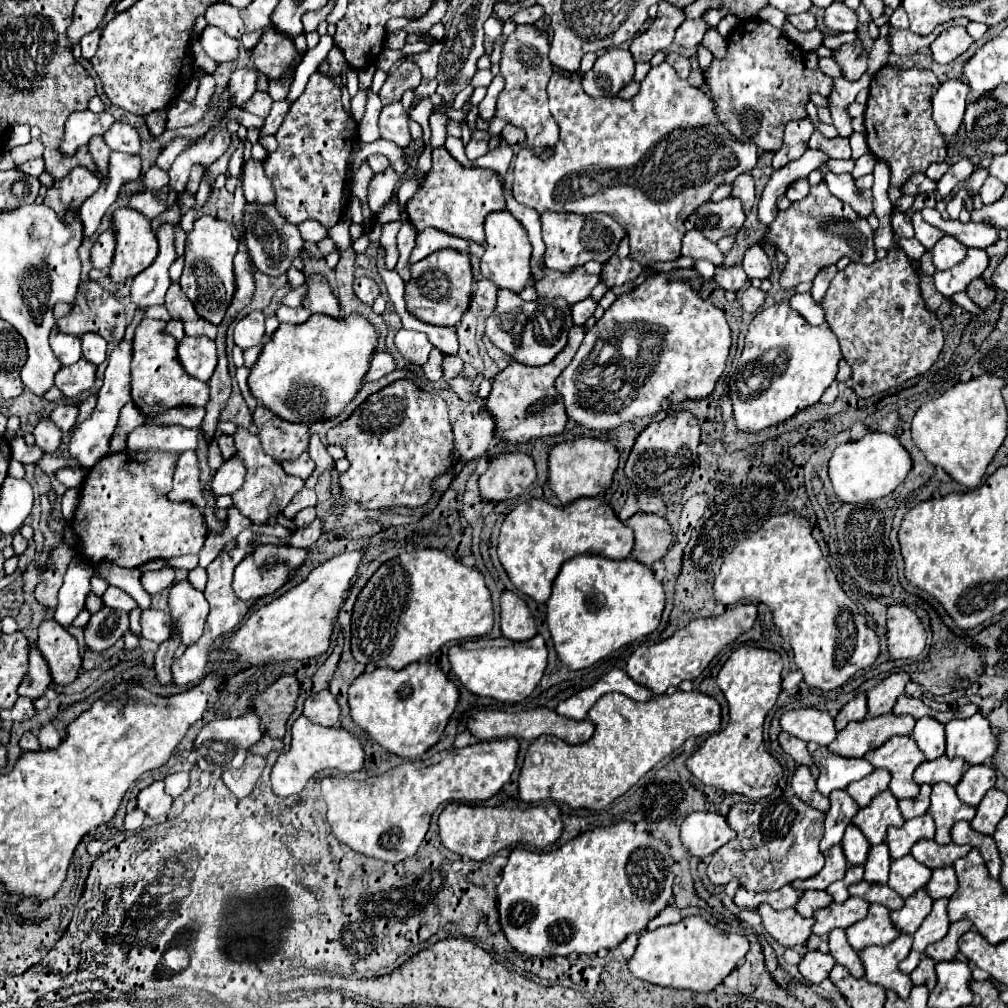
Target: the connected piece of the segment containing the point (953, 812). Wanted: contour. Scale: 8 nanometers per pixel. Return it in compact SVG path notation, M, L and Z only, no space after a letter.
M939 782L939 784L933 784L929 814L933 816L935 826L937 826L935 842L951 844L951 826L959 820L971 820L975 816L975 808L969 804L965 806L959 800L955 786Z

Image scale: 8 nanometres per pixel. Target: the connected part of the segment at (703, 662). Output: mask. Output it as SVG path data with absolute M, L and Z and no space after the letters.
M741 604L737 608L725 610L721 616L711 618L697 618L689 622L685 628L677 630L671 638L653 644L653 646L639 646L627 660L625 672L639 684L645 684L655 694L673 692L679 688L683 680L695 680L709 662L737 636L747 632L757 618L757 606L755 604Z

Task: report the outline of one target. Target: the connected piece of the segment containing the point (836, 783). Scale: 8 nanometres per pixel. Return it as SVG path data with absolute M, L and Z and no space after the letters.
M809 744L809 752L821 770L821 776L817 778L817 788L821 794L843 790L847 788L847 784L859 778L865 778L867 774L875 770L863 758L843 758L843 756L829 752L827 746L821 746L821 744Z

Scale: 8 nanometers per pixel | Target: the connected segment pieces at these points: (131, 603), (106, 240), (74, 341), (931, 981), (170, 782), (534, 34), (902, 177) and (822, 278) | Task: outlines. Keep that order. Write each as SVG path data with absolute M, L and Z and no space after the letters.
M115 586L107 588L107 592L103 596L103 602L109 604L111 608L119 608L119 610L125 610L125 612L131 612L137 606L135 600L127 592L123 592L121 588L115 588Z
M107 228L99 240L95 242L93 250L91 250L91 262L93 262L93 268L109 268L111 266L111 260L113 260L113 254L115 254L115 230L113 228Z
M53 334L51 336L51 348L55 356L59 356L63 366L75 364L81 358L81 338L79 336L67 336L67 334Z
M923 956L919 966L911 972L911 980L915 986L919 984L925 984L929 990L935 988L935 982L937 982L937 976L935 976L935 960L931 960L929 956Z
M179 772L179 774L169 774L165 778L165 792L173 798L181 796L189 786L189 772Z
M531 24L517 26L517 30L509 36L503 46L501 56L501 74L505 76L505 90L497 98L497 118L507 118L511 124L523 128L527 132L525 146L529 148L549 148L559 140L559 128L547 106L547 82L553 74L553 64L547 58L549 52L549 36L547 32L535 30Z
M885 66L871 80L871 92L865 110L867 144L871 154L891 168L889 200L893 204L903 196L901 188L913 174L923 174L929 164L943 162L947 156L947 144L931 118L931 96L937 88L937 76L931 70L917 66L909 70Z
M827 266L827 268L823 268L823 270L815 276L813 288L811 288L811 294L813 294L815 302L821 302L821 300L823 300L825 292L827 292L827 288L829 288L829 282L835 278L835 272L837 272L835 266Z

